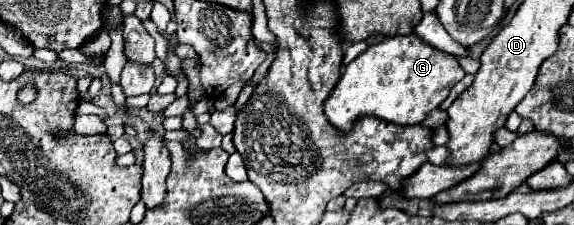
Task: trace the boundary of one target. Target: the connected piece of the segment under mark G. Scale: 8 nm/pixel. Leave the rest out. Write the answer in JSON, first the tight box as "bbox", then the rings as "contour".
{"bbox":[325,33,465,133],"contour":[[[415,33],[395,35],[371,45],[341,73],[335,89],[325,101],[325,115],[335,129],[347,133],[357,119],[373,115],[395,125],[421,123],[449,95],[451,87],[465,77],[453,55],[423,43]]]}

